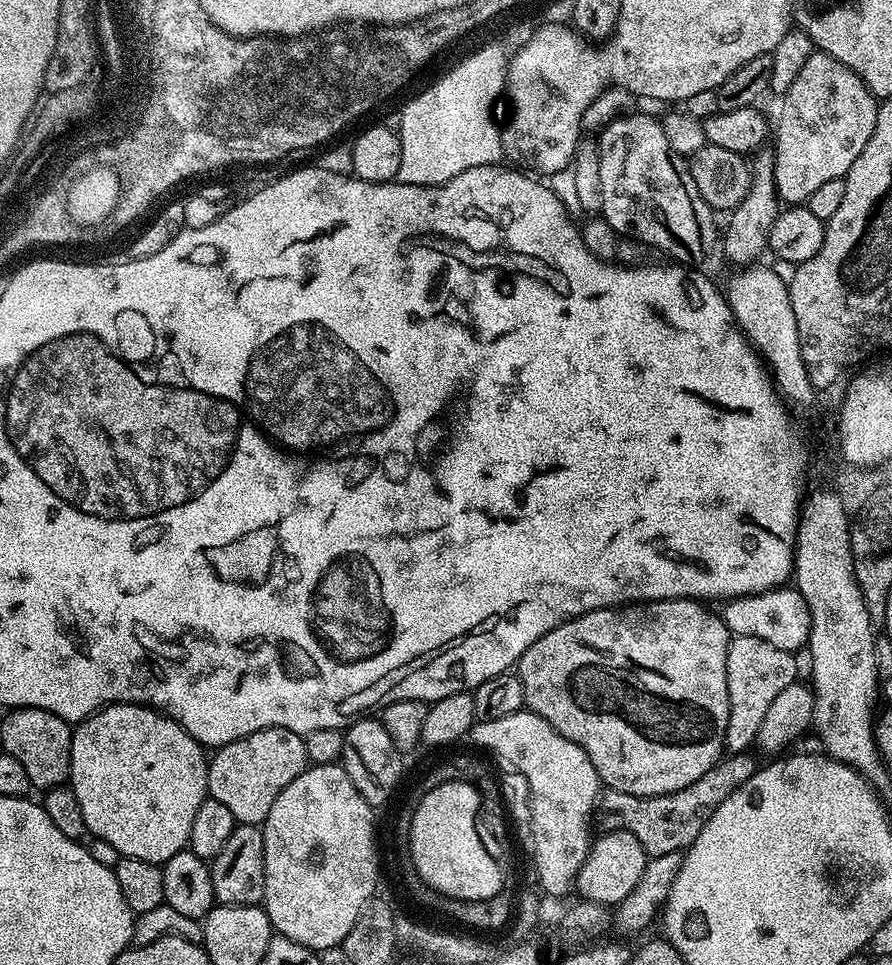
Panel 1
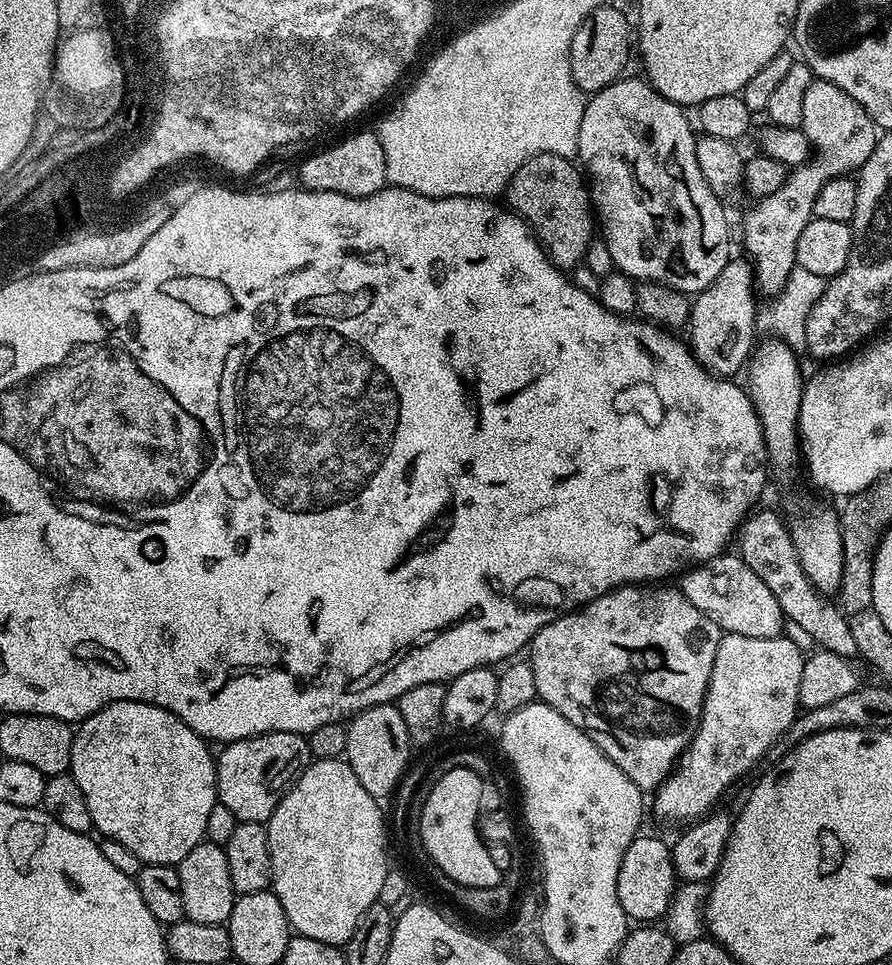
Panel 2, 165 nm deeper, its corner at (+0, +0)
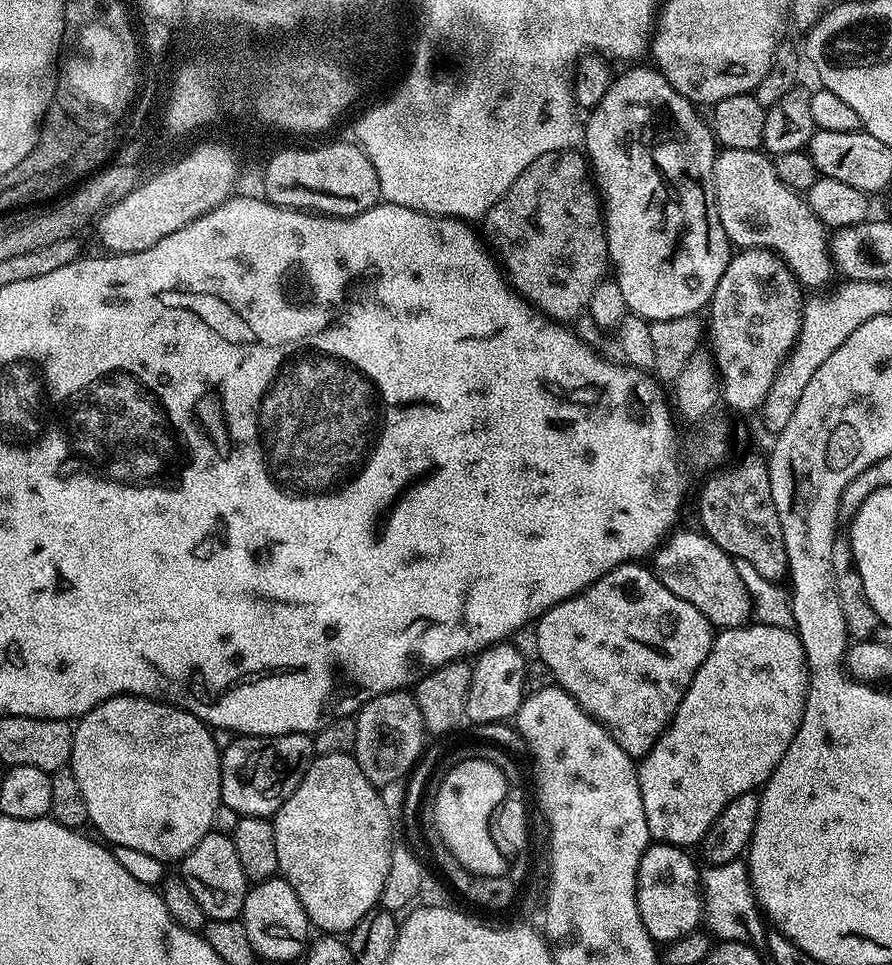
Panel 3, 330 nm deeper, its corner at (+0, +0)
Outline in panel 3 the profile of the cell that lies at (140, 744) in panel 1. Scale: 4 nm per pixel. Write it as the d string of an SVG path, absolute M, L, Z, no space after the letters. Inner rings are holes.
M111 696L98 706L94 706L84 716L75 721L72 729L72 759L70 767L74 772L74 777L78 780L78 787L82 792L83 801L86 802L88 819L91 826L101 832L109 845L118 847L129 847L135 850L142 850L145 854L153 855L165 862L179 862L184 859L185 854L194 850L198 842L208 832L213 831L214 810L218 810L220 805L220 758L222 755L221 745L216 745L213 729L200 720L193 712L188 712L184 708L178 708L175 704L165 702L160 698L149 698L146 696Z

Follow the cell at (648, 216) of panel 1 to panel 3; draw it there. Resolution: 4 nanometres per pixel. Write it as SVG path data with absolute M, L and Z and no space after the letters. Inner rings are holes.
M628 66L624 73L617 75L612 81L610 90L606 90L605 96L602 98L602 102L598 102L598 106L591 109L587 113L588 124L583 125L582 128L582 148L586 153L587 159L590 161L591 171L594 173L594 183L598 189L599 195L602 197L602 211L604 213L604 230L608 234L608 259L610 261L611 271L614 273L614 279L616 285L622 290L622 298L626 298L626 306L629 313L634 316L641 316L643 320L670 320L672 318L682 318L683 316L697 315L707 305L708 301L712 299L714 290L718 286L718 278L722 278L722 274L726 270L730 259L730 245L726 238L726 230L722 230L722 222L718 218L718 206L716 205L716 195L714 194L714 162L716 161L716 154L718 151L718 141L713 135L711 127L699 116L697 105L693 104L691 100L686 99L682 94L678 94L678 90L674 90L674 86L670 86L670 82L659 70L655 67L649 66L649 68L636 68L640 66Z

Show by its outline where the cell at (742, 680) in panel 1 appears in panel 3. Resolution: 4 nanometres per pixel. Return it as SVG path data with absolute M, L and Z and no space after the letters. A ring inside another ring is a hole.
M749 622L743 628L726 628L717 631L710 654L706 654L706 662L702 662L702 666L698 666L694 678L678 706L678 710L673 714L667 728L660 733L660 736L654 742L654 746L639 761L636 770L638 786L642 794L642 810L646 810L646 826L648 827L649 837L662 844L699 845L705 834L710 830L710 826L718 818L718 814L722 814L722 810L729 802L747 792L755 793L757 790L763 789L765 782L770 778L770 774L778 766L778 762L782 762L782 754L786 754L786 750L802 722L807 697L808 659L804 657L804 647L793 629Z

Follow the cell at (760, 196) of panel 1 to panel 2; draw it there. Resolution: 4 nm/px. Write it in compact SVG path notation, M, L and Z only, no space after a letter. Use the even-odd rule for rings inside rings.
M729 259L728 265L706 286L706 290L695 293L692 309L686 325L687 343L690 351L707 372L717 378L732 378L736 371L747 365L756 336L756 296L752 265L747 259Z

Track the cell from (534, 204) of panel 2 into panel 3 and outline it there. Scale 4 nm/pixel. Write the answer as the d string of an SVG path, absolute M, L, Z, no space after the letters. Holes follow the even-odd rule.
M583 151L551 152L542 154L542 158L534 158L534 162L518 174L503 198L483 216L483 224L487 247L494 253L515 295L553 322L576 320L585 315L596 287L609 275L610 261L602 200Z

